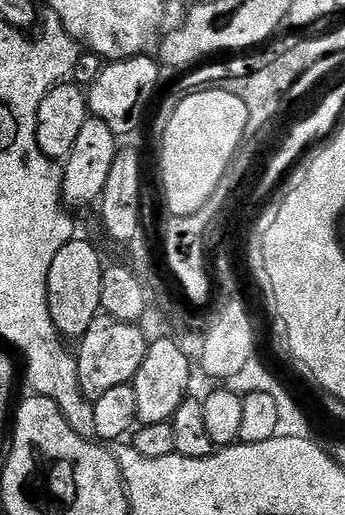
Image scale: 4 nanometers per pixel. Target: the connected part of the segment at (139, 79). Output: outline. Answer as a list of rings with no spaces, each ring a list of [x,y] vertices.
[[[153,55],[108,62],[92,85],[88,86],[90,114],[103,119],[103,123],[107,123],[107,127],[111,127],[118,138],[125,139],[128,133],[135,132],[144,123],[145,112],[161,85],[161,69],[163,70],[162,62]]]

